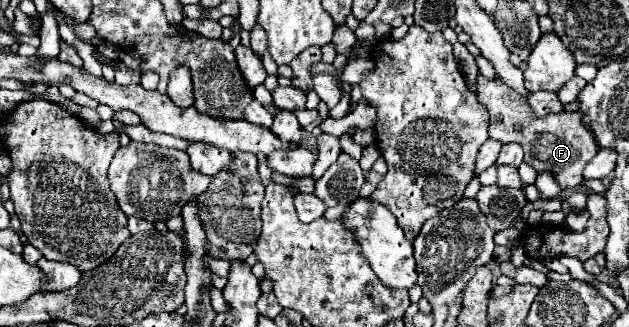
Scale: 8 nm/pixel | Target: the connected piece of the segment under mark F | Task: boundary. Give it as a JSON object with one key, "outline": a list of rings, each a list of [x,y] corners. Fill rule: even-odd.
{"outline":[[[478,74],[478,100],[490,112],[490,128],[488,136],[502,144],[518,142],[524,148],[524,162],[532,166],[538,174],[550,172],[554,180],[560,184],[560,190],[572,190],[582,182],[584,166],[596,156],[598,144],[588,128],[580,122],[580,112],[560,112],[548,114],[544,118],[536,118],[530,106],[516,94],[516,90],[508,90],[500,78],[484,78]]]}

